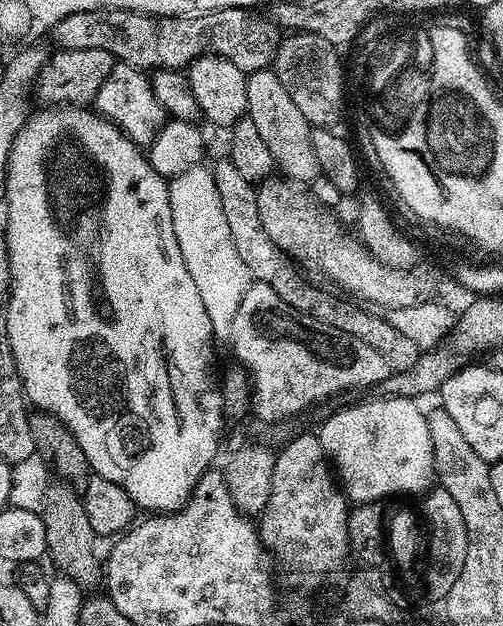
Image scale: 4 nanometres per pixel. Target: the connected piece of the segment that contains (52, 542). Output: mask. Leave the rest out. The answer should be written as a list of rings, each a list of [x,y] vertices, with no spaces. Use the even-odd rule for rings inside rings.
[[[51,480],[44,497],[41,513],[46,532],[47,554],[49,560],[60,567],[67,578],[75,581],[82,589],[100,583],[103,576],[101,560],[96,555],[98,537],[93,533],[90,519],[86,515],[81,494],[71,483],[64,480]]]

